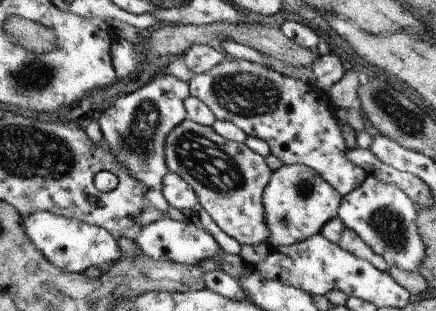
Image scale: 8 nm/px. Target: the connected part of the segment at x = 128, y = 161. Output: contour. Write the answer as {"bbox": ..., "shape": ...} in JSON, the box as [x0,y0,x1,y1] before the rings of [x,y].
{"bbox":[98,74,190,214],"shape":[[[171,74],[156,76],[149,84],[131,94],[121,96],[103,111],[98,124],[103,142],[118,156],[118,162],[146,188],[148,206],[167,214],[167,200],[162,192],[169,167],[166,164],[166,139],[187,119],[185,103],[190,97],[190,84]]]}

